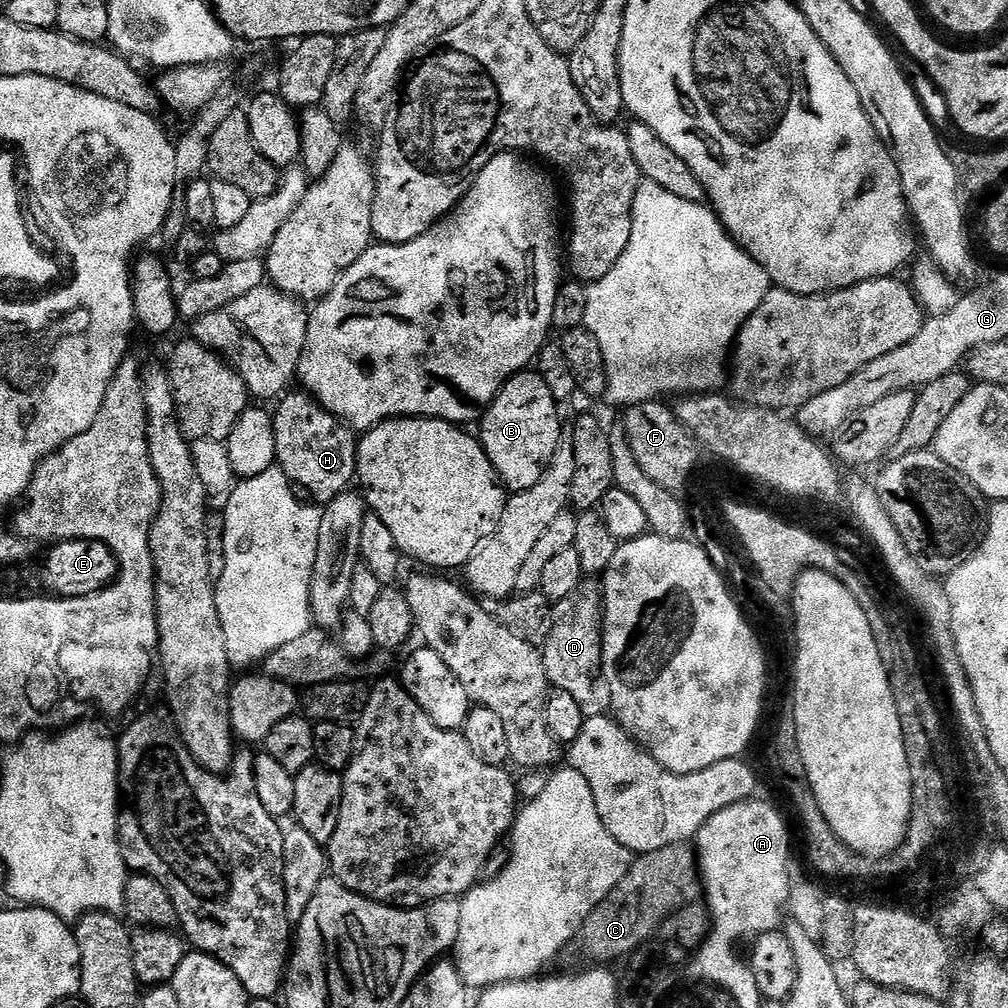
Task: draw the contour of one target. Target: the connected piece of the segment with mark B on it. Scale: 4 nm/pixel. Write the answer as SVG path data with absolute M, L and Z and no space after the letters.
M525 370L510 377L500 388L491 404L479 417L478 439L486 458L494 466L501 485L509 493L530 490L548 469L554 450L562 442L558 401L550 394L546 382L535 370Z

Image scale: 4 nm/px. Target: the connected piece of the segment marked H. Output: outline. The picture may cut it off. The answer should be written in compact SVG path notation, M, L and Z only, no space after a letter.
M304 390L299 391L281 395L278 400L280 405L272 412L276 464L297 489L305 488L313 496L309 496L313 501L327 506L336 496L349 491L351 484L348 483L357 479L358 436L315 396Z

